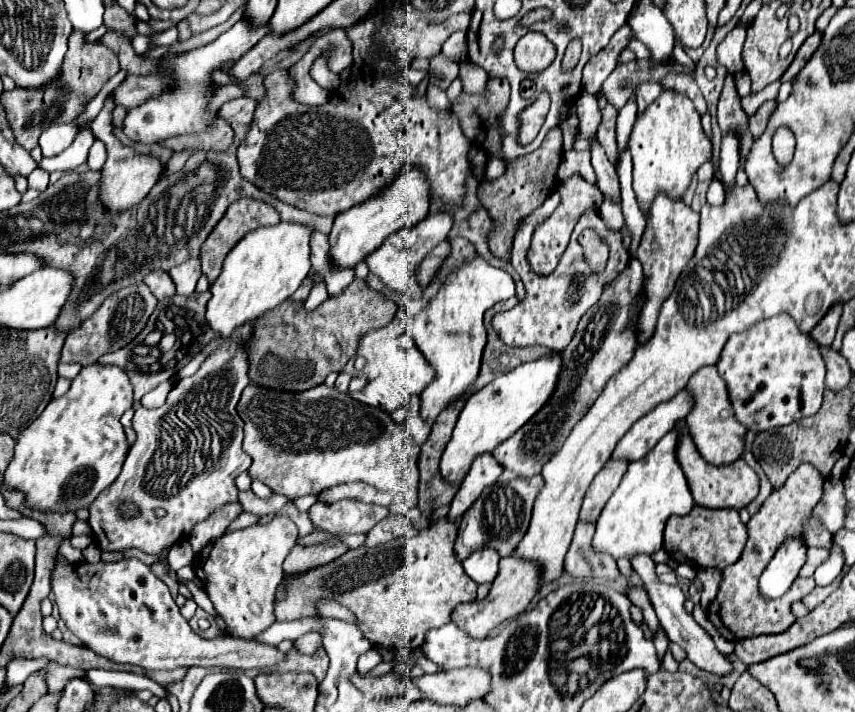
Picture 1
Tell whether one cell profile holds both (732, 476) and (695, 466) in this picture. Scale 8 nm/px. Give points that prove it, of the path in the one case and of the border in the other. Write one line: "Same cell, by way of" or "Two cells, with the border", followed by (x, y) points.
Same cell, by way of (713, 478)

